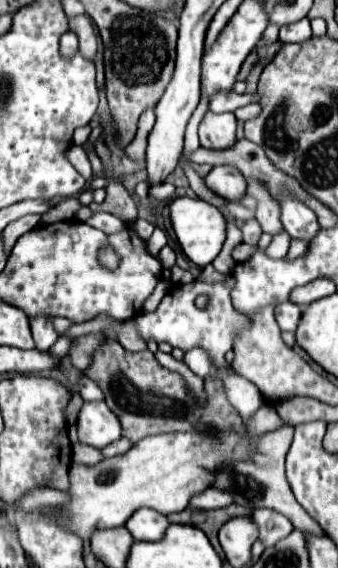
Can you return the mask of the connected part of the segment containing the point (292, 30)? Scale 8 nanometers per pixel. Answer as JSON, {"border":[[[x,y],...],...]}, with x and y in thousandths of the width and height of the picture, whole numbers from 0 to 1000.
{"border":[[[911,30],[828,48],[828,72],[834,76],[888,76],[888,72],[917,69],[917,65],[923,65],[923,51],[917,51],[917,33]]]}

